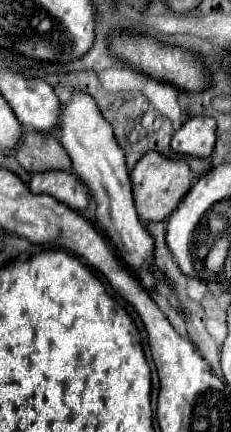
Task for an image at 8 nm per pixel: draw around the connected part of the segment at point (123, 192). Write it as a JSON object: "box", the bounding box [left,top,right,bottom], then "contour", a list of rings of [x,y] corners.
{"box":[56,89,154,289],"contour":[[[80,89],[72,91],[70,101],[60,105],[56,135],[72,161],[74,173],[84,181],[84,185],[90,189],[92,199],[96,201],[98,225],[106,231],[122,261],[130,265],[134,271],[138,271],[142,283],[146,285],[146,289],[150,289],[152,277],[148,273],[148,265],[154,259],[152,237],[138,219],[132,201],[132,183],[126,171],[124,153],[112,135],[112,127],[104,121],[104,117],[96,107],[96,101],[86,91]]]}

